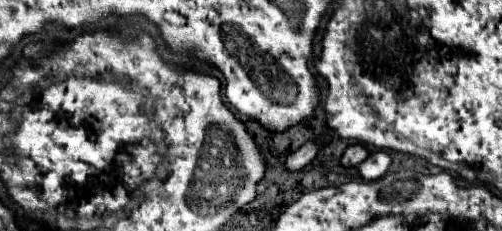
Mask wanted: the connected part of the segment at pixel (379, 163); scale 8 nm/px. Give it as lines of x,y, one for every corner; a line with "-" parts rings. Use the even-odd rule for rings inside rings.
383,150
373,152
359,164
359,174
363,180
373,182
373,180
379,180
387,172
389,164
391,164
391,158
387,152
383,152

